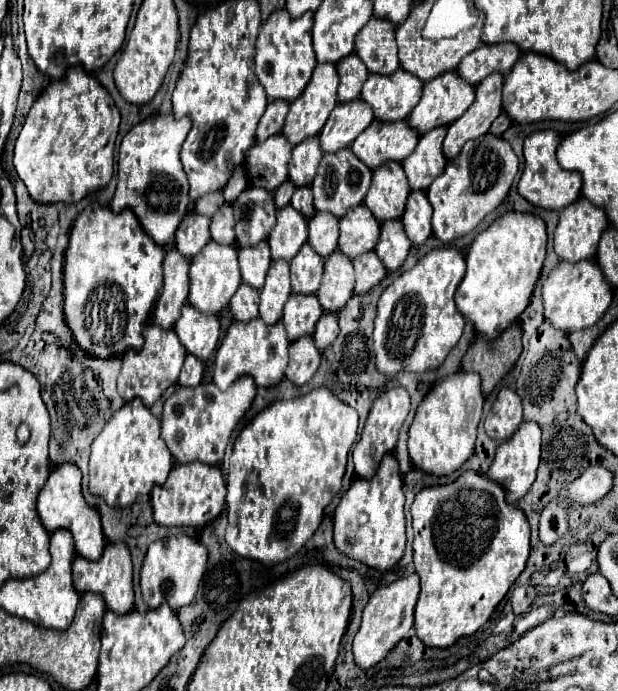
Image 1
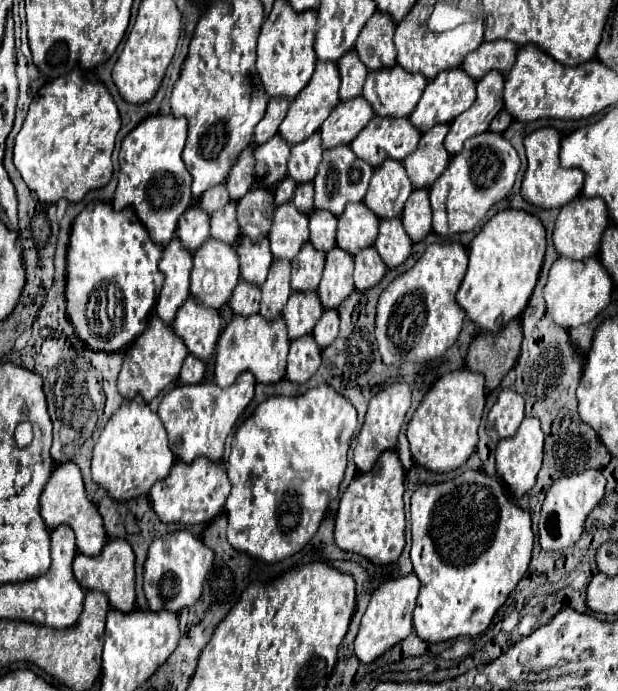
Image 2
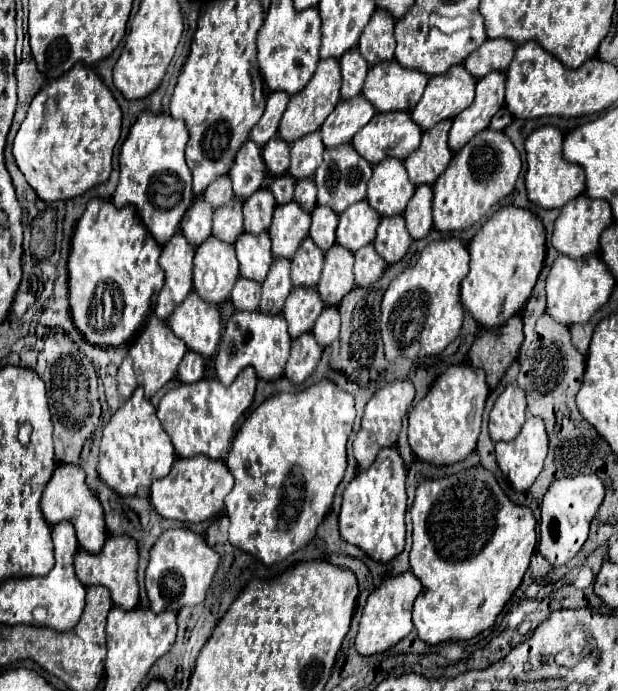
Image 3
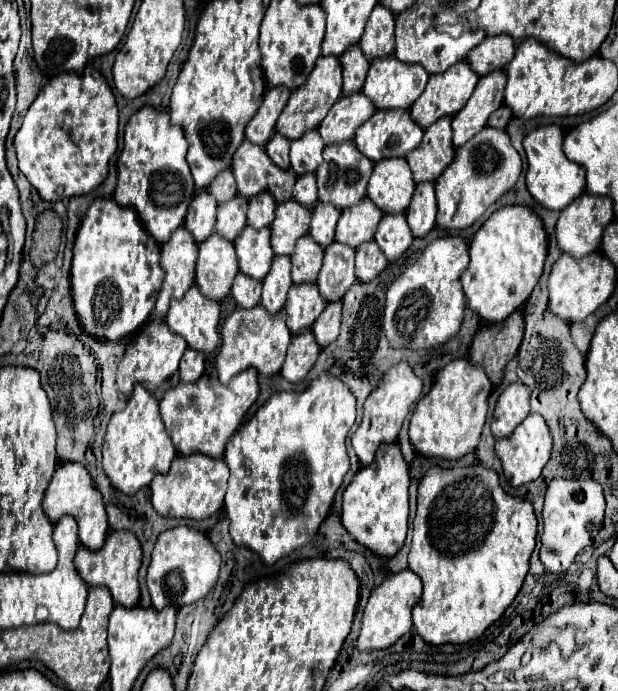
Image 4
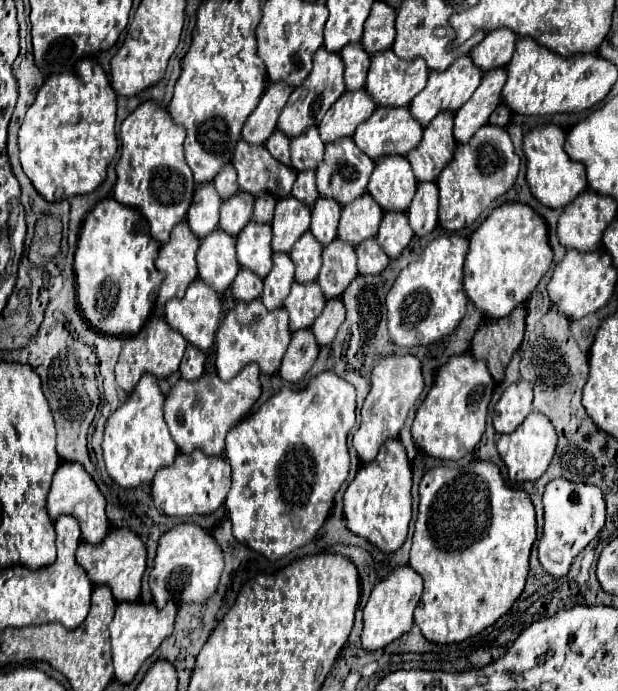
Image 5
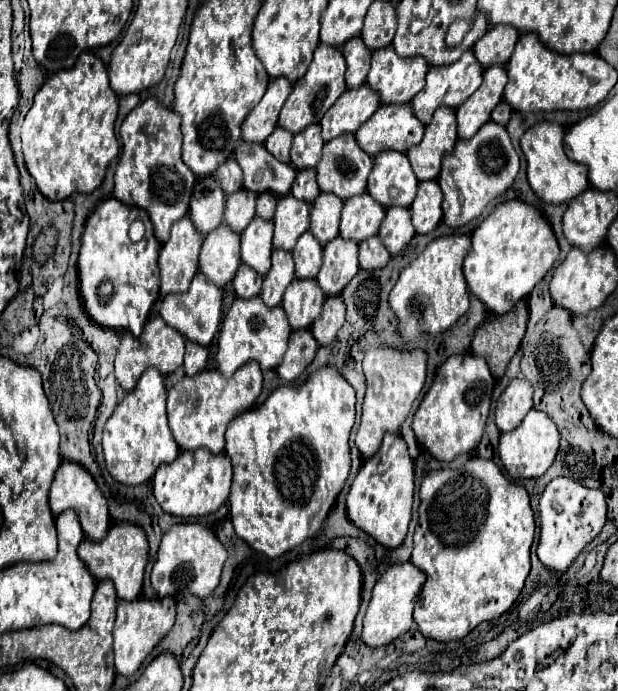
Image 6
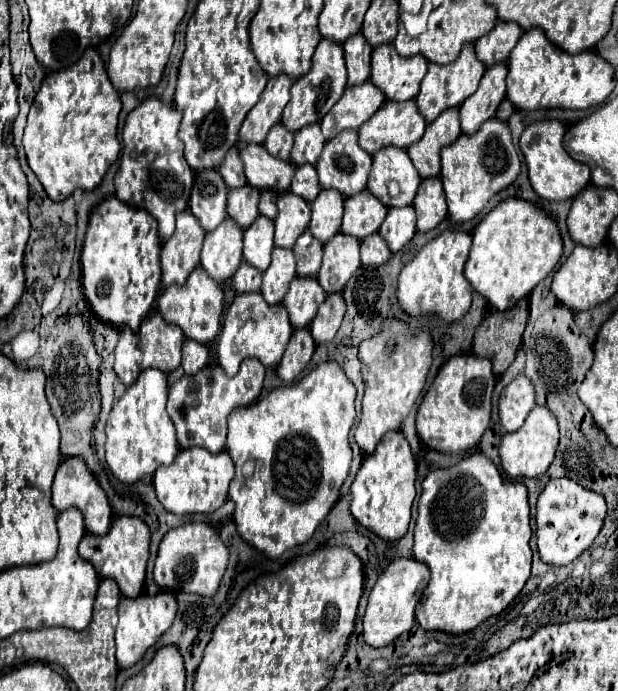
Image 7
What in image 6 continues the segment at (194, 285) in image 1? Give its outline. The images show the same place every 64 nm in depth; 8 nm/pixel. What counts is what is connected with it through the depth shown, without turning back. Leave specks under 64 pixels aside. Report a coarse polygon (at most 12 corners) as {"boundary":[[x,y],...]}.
{"boundary":[[226,224],[206,234],[200,272],[216,286],[238,272],[240,234]]}

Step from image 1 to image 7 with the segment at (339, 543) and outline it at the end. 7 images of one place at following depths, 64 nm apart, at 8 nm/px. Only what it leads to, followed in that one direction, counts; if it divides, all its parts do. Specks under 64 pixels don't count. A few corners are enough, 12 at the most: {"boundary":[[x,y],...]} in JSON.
{"boundary":[[400,430],[364,458],[350,512],[384,540],[406,534],[416,460]]}

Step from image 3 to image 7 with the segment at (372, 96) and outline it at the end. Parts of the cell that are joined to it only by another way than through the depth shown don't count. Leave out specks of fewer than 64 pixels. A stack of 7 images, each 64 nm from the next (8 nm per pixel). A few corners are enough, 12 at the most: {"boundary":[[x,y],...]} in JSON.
{"boundary":[[372,52],[370,80],[388,100],[418,96],[424,56]]}

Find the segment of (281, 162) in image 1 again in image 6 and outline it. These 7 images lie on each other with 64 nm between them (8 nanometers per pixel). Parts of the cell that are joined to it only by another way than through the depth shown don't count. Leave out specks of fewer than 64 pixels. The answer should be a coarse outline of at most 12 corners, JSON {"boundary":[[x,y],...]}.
{"boundary":[[276,126],[264,142],[280,162],[290,162],[292,134]]}

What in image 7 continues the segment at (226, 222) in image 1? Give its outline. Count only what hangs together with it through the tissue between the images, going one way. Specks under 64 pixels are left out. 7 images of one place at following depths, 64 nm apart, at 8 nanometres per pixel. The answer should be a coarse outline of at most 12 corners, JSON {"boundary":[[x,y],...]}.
{"boundary":[[244,184],[228,192],[228,216],[248,228],[260,190]]}

